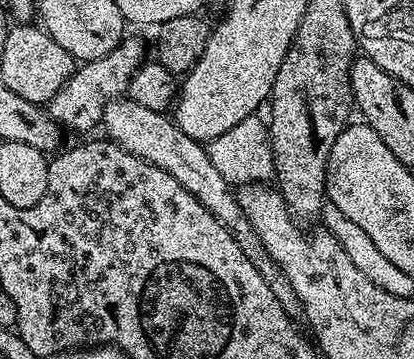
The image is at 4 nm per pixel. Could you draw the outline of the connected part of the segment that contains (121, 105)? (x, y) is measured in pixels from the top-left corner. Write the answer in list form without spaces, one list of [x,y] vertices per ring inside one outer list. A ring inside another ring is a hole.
[[[129,96],[115,98],[113,102],[106,103],[106,107],[102,109],[100,126],[101,129],[106,129],[105,137],[109,141],[123,146],[128,152],[132,152],[132,156],[168,172],[168,176],[172,176],[188,193],[196,196],[196,200],[204,204],[206,211],[234,235],[236,244],[240,244],[242,254],[248,256],[256,272],[264,276],[268,288],[272,288],[272,296],[280,300],[287,316],[295,320],[303,317],[300,296],[292,292],[288,276],[284,276],[284,272],[274,263],[272,256],[268,256],[260,236],[256,236],[252,224],[246,219],[231,183],[226,182],[224,176],[220,176],[220,172],[216,172],[216,164],[212,164],[203,143],[192,140],[192,136],[183,132],[173,117],[167,116],[161,110],[144,108],[144,104],[136,104]]]

